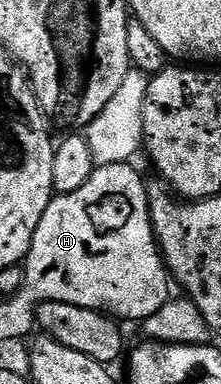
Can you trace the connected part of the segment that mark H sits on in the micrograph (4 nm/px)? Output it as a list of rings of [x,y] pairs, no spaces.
[[[131,163],[100,165],[93,175],[89,175],[89,183],[85,183],[85,187],[52,197],[45,215],[41,215],[41,223],[37,223],[25,262],[26,288],[31,288],[40,302],[73,303],[77,307],[105,313],[120,322],[139,323],[146,322],[147,318],[167,305],[172,296],[173,281],[151,226],[148,182],[143,182],[142,175],[133,166]]]

